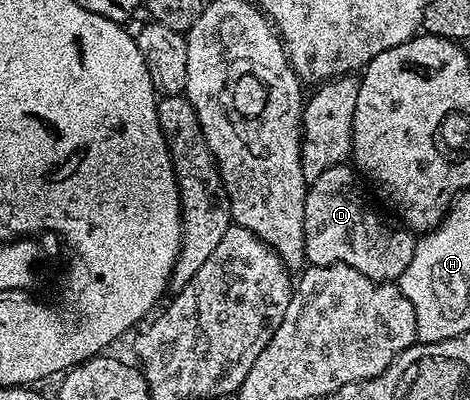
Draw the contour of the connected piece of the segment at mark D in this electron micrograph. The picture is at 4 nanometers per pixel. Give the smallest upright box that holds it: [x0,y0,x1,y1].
[303,163,418,283]

